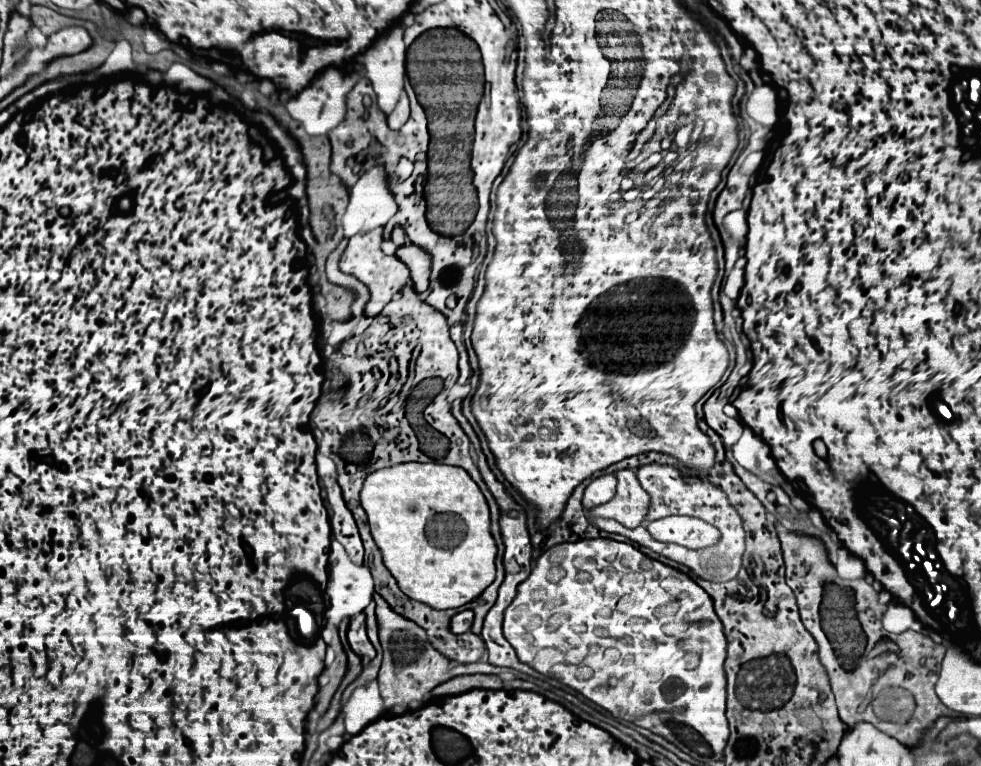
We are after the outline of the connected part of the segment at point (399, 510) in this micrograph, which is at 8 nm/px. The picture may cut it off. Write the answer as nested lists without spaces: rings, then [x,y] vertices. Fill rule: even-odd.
[[[412,461],[412,463],[400,463],[400,465],[392,465],[392,467],[386,467],[386,469],[378,469],[374,473],[370,473],[364,481],[364,487],[362,487],[362,493],[360,493],[360,503],[368,515],[368,523],[370,523],[370,531],[372,531],[372,537],[378,545],[378,549],[382,551],[382,557],[384,557],[384,565],[388,567],[388,571],[394,575],[394,579],[398,581],[400,589],[404,595],[408,595],[410,599],[416,599],[420,603],[426,603],[434,609],[456,609],[456,607],[462,607],[466,603],[470,603],[472,599],[476,599],[496,577],[496,567],[494,567],[494,559],[496,559],[496,541],[490,533],[490,509],[488,509],[488,503],[480,491],[480,487],[474,483],[474,479],[462,469],[462,467],[454,467],[454,465],[444,465],[444,463],[418,463],[418,461]]]

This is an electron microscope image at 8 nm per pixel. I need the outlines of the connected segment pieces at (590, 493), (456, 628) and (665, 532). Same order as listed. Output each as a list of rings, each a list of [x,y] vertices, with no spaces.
[[[602,475],[602,477],[594,479],[586,487],[584,497],[582,497],[582,505],[588,511],[590,507],[600,505],[600,503],[606,503],[608,499],[612,499],[614,493],[616,493],[616,477],[614,475]]]
[[[466,609],[466,611],[460,611],[456,617],[452,617],[450,629],[452,629],[454,633],[466,633],[466,631],[470,631],[470,627],[472,627],[472,621],[474,621],[474,613],[472,613],[470,609]]]
[[[672,515],[648,523],[648,533],[664,543],[678,543],[688,549],[712,547],[720,541],[720,531],[702,519]]]

